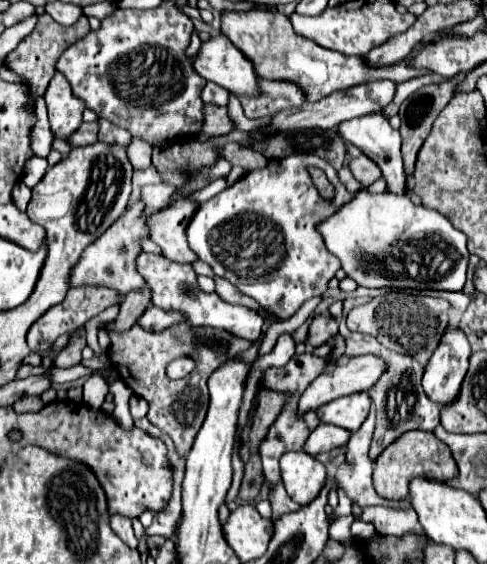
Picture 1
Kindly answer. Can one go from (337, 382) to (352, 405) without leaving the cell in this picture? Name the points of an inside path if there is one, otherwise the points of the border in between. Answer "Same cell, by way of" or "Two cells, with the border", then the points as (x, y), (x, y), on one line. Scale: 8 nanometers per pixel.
Two cells, with the border (317, 411), (317, 408), (320, 408), (323, 404), (343, 396), (355, 395), (357, 392), (368, 392)

